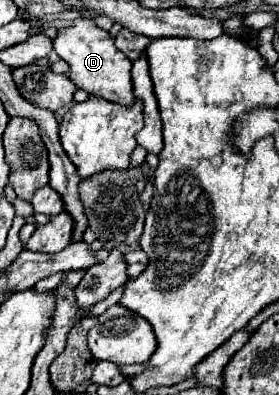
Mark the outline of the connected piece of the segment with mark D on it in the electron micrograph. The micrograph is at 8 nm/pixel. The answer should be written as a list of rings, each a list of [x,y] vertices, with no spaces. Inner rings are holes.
[[[76,19],[72,27],[58,29],[58,37],[54,39],[54,51],[70,65],[70,79],[78,89],[84,89],[88,95],[106,99],[110,103],[132,105],[132,61],[116,49],[114,39],[108,31],[102,31],[94,25],[92,19]]]

